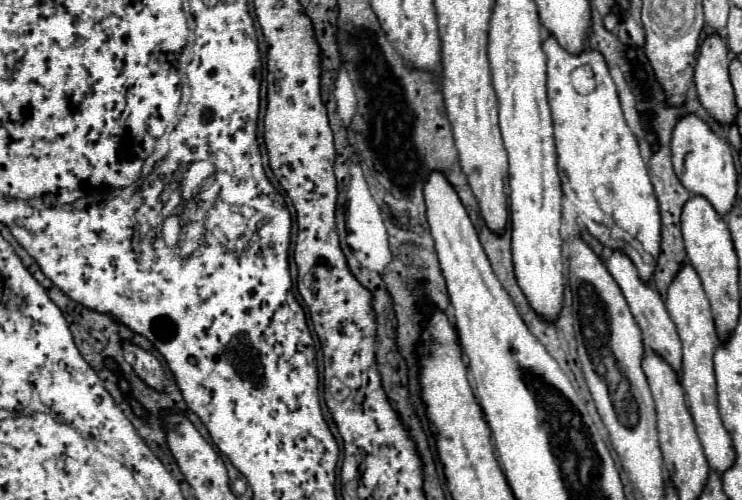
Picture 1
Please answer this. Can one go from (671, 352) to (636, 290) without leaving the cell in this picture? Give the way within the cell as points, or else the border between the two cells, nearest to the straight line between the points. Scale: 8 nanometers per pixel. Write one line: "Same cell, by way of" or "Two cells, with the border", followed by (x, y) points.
Same cell, by way of (652, 320)

